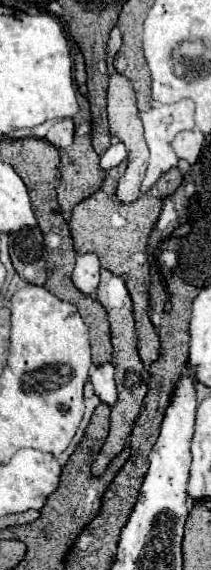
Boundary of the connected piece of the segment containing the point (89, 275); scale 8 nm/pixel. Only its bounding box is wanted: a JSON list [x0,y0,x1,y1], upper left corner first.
[73,254,99,296]

